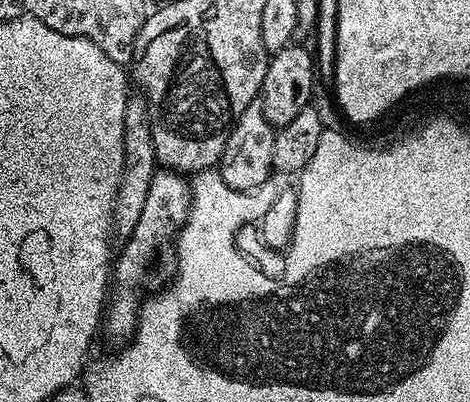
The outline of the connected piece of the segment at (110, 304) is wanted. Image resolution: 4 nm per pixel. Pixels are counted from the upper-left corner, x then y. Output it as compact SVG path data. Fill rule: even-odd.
M167 168L157 169L150 192L146 192L146 204L142 204L142 216L138 216L138 224L134 224L134 232L128 241L119 247L120 255L115 255L114 269L110 278L114 285L110 290L110 297L106 302L105 329L114 338L131 339L136 332L136 324L140 316L140 307L146 296L151 296L161 288L169 285L176 276L176 235L180 233L182 223L192 212L192 188L189 179L175 170Z

